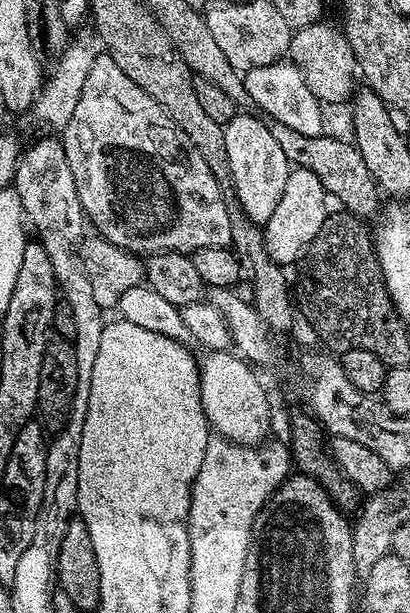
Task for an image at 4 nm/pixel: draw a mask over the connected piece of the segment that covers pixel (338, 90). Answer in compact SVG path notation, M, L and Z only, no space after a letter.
M318 21L306 27L294 30L288 58L303 73L307 87L322 104L349 103L358 90L359 68L357 59L344 30L340 26L332 27L326 21Z

